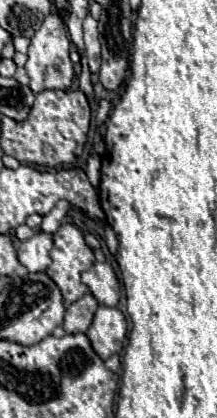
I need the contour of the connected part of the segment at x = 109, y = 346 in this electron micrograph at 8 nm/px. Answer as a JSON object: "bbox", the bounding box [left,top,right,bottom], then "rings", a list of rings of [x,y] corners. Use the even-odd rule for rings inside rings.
{"bbox":[85,305,127,361],"rings":[[[99,305],[93,323],[85,335],[91,341],[95,353],[99,353],[103,361],[107,361],[111,355],[121,353],[125,347],[127,321],[119,309]]]}

